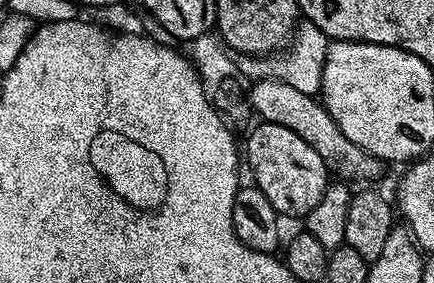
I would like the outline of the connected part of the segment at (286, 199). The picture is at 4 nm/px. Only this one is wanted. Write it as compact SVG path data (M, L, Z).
M261 122L249 134L249 139L243 142L243 154L249 157L249 162L253 165L252 181L271 200L271 208L275 208L278 215L289 218L304 219L306 214L319 204L323 192L331 185L331 175L327 167L323 164L323 159L315 153L315 148L307 144L307 140L295 136L291 128L283 128L283 124L271 124L270 122Z

